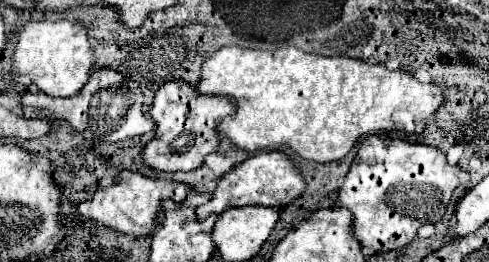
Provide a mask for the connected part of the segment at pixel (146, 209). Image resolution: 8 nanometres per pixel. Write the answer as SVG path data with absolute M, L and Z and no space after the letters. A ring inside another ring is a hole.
M124 170L124 172L120 172L120 176L116 178L116 182L110 188L106 188L106 190L98 188L90 200L80 202L78 212L86 220L100 222L108 230L140 238L140 236L148 236L156 226L154 222L162 216L160 202L164 200L164 192L166 192L166 198L182 202L188 194L188 188L184 184L178 184L178 182L172 182L166 178L146 178L142 174Z

